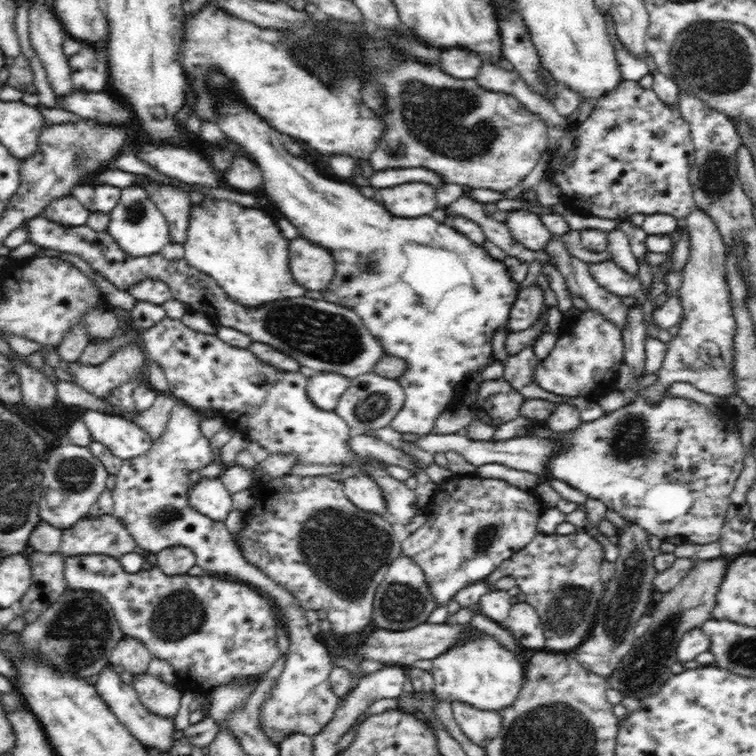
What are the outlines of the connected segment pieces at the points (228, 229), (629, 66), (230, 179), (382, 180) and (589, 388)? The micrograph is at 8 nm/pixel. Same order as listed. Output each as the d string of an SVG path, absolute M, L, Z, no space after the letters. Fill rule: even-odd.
M206 200L202 206L194 204L192 212L189 212L188 206L188 238L183 244L186 262L209 274L230 299L245 308L258 308L260 304L268 302L304 297L308 292L292 276L289 242L277 224L274 224L274 220L266 214L266 210L262 212L256 210L256 207L242 208L222 200Z
M610 13L605 14L605 21L607 22L607 30L609 38L615 47L616 61L618 61L618 67L622 74L623 80L639 82L644 76L650 74L648 65L643 60L632 55L632 53L626 51L622 44L618 41L618 35L616 35L615 23Z
M248 157L234 158L221 176L229 187L242 192L250 192L250 190L256 192L263 184L260 167Z
M389 168L375 170L368 182L374 188L390 188L404 182L422 182L432 186L443 186L446 180L439 173L432 172L427 168Z
M588 309L582 311L582 316L566 326L562 330L562 336L559 336L555 342L555 347L550 352L546 360L542 359L535 368L535 379L540 388L557 395L566 395L567 397L575 396L592 396L596 394L599 398L602 394L613 392L618 380L618 370L625 362L624 358L624 341L623 331L620 330L611 321L608 321L603 313L597 310Z

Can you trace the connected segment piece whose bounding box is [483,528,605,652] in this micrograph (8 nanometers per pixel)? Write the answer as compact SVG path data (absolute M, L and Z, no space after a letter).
M584 528L568 536L539 533L516 555L502 562L483 582L494 585L502 577L514 577L520 592L527 596L527 603L536 609L540 617L546 648L566 652L582 645L593 628L598 604L605 590L605 582L600 577L604 561L602 545Z

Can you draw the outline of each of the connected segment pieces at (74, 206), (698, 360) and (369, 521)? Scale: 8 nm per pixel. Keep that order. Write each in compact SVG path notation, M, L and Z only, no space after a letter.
M70 194L66 195L66 198L50 202L42 216L46 216L52 222L58 222L62 226L80 226L87 224L89 210Z
M700 209L694 210L683 219L689 234L689 257L683 266L682 287L676 292L682 301L682 320L678 334L667 344L665 359L656 372L658 378L655 383L641 390L642 398L652 406L660 404L666 398L666 388L674 382L690 382L693 386L716 396L731 396L735 394L735 378L733 375L733 346L734 333L736 332L736 321L732 312L730 302L730 291L726 284L725 254L726 249L716 226L716 223Z
M326 475L276 476L264 480L262 488L250 488L254 496L254 508L244 512L244 529L234 539L249 564L263 569L276 584L282 584L294 593L305 610L324 610L332 625L334 640L346 641L352 636L364 635L374 626L372 602L376 590L388 571L388 566L403 555L402 543L394 528L376 512L364 512L345 496L343 483Z

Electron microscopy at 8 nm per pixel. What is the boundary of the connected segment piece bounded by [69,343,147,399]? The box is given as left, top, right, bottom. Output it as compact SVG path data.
M138 343L127 344L99 365L82 365L80 359L69 363L69 372L84 390L99 399L117 385L146 371L147 355Z

